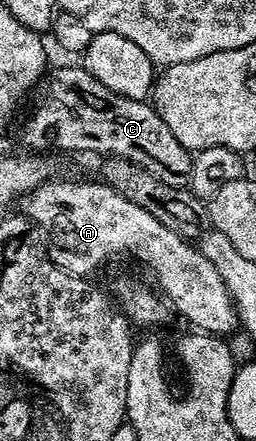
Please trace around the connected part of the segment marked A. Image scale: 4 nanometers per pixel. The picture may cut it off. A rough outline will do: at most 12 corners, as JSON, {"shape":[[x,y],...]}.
{"shape":[[104,182],[21,197],[50,260],[86,278],[127,252],[195,329],[238,311],[187,237]]}

